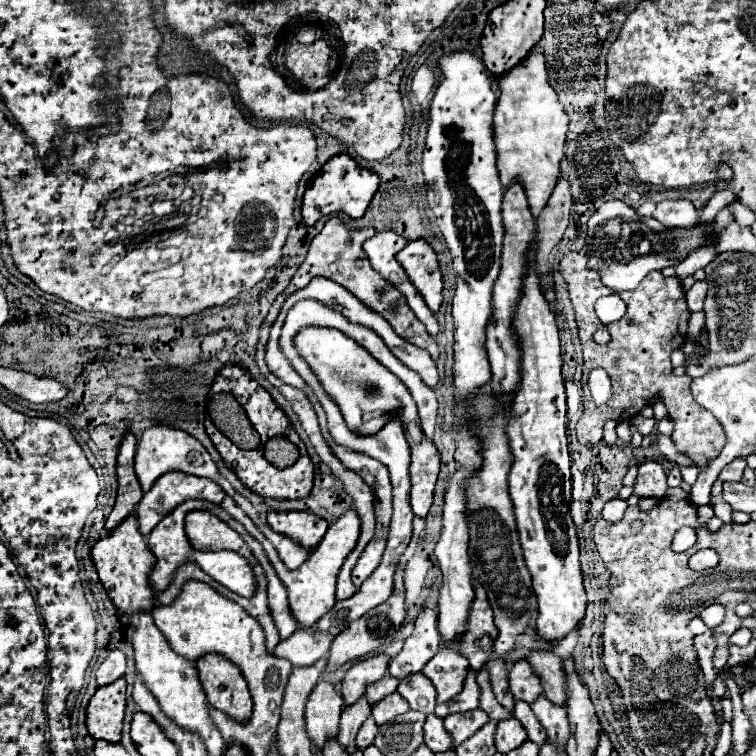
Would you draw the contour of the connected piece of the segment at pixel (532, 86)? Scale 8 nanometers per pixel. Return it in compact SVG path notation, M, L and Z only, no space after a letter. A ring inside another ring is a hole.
M535 50L529 52L529 56L517 64L517 68L501 76L497 86L501 90L501 98L495 108L493 126L501 184L507 190L511 184L519 182L525 188L531 214L537 218L561 176L569 118L563 104L559 104L555 90L549 86L543 54L537 54Z

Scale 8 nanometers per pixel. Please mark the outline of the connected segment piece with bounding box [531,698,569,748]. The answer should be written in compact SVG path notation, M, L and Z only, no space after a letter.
M537 700L537 704L531 706L543 728L547 730L549 742L565 748L569 740L569 720L565 716L565 710L561 706L553 706L549 700Z

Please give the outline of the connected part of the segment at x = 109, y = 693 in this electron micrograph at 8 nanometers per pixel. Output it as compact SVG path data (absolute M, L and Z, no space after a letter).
M125 678L99 688L87 706L87 728L95 740L119 742L125 712Z

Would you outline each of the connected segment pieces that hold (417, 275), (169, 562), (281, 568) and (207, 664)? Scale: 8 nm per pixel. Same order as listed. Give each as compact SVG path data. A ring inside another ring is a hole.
M413 240L397 254L397 260L409 274L409 280L425 298L427 306L433 312L439 312L443 276L439 270L439 260L435 250L425 240Z
M187 500L185 504L179 504L177 508L173 508L173 512L169 512L169 516L165 516L165 520L161 520L161 524L157 524L157 528L153 528L153 532L149 534L149 548L151 548L151 552L157 558L157 564L153 566L153 570L149 574L149 584L157 592L169 586L171 576L177 570L177 566L181 566L183 562L189 562L189 560L199 562L199 558L201 558L199 552L191 550L185 534L183 532L177 534L177 530L183 530L183 518L185 518L185 514L191 512L191 510L195 510L195 508L197 510L209 510L209 512L223 512L223 508L219 504L209 504L207 500Z
M225 496L225 500L221 502L221 506L223 506L235 520L239 520L239 522L247 528L249 534L253 534L253 536L263 544L263 548L265 548L265 552L267 552L273 568L277 570L281 582L283 582L285 588L287 588L291 612L293 612L293 616L295 616L295 620L299 622L301 628L313 626L325 612L329 612L329 610L333 608L333 604L335 604L335 582L337 582L337 574L339 574L345 558L349 556L349 552L355 548L355 544L357 544L357 540L359 540L359 532L361 532L361 520L359 520L359 516L357 516L357 512L355 512L353 508L349 508L349 510L347 510L345 514L341 514L333 524L329 524L327 534L325 534L323 540L311 550L311 554L309 554L307 562L303 562L303 566L299 566L297 570L289 570L289 568L281 562L281 558L279 558L277 550L273 548L273 544L271 544L271 542L265 538L265 534L251 522L251 518L235 504L235 500L233 500L231 496Z
M205 654L197 658L199 678L207 700L213 708L225 712L233 720L251 716L251 696L243 672L221 654Z

